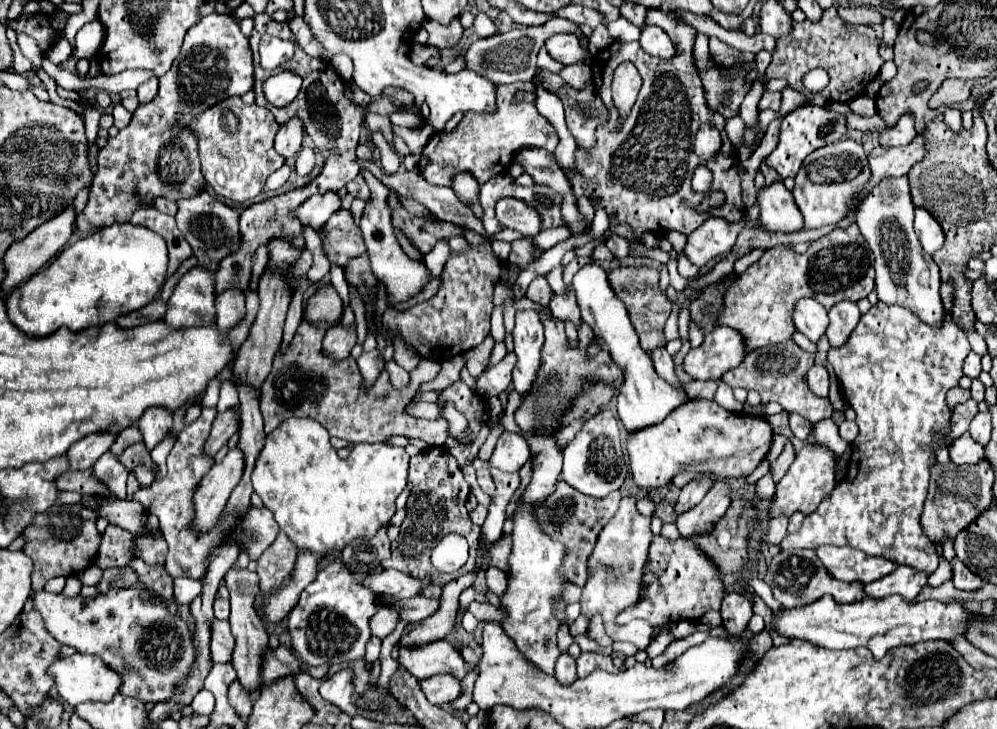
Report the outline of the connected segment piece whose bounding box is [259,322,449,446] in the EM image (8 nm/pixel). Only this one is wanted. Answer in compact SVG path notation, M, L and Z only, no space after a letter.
M301 322L287 354L275 356L273 370L261 388L259 402L267 434L273 432L285 418L301 416L321 422L331 436L343 438L349 444L385 442L393 434L421 438L423 442L427 442L427 446L445 444L445 440L449 438L449 422L444 418L436 420L416 418L405 414L403 407L403 404L407 404L415 396L417 388L423 382L429 382L439 374L441 364L437 360L423 358L419 366L411 372L411 382L405 390L397 390L391 385L386 370L381 372L373 388L361 390L361 374L357 362L351 356L341 362L335 362L329 356L325 356L321 352L323 336L325 336L323 326L311 326L307 322Z

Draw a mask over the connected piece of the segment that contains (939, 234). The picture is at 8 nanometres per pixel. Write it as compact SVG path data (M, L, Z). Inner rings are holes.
M915 208L915 232L927 254L935 254L945 244L945 232L937 220L923 208Z

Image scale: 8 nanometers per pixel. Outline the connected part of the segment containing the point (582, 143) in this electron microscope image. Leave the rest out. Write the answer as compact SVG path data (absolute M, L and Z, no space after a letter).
M545 68L537 70L535 82L561 98L565 106L565 120L567 120L569 132L573 134L581 150L589 150L589 146L597 142L597 136L595 136L597 126L609 118L609 112L603 106L597 88L589 86L585 90L575 90L567 86L559 74L553 74Z

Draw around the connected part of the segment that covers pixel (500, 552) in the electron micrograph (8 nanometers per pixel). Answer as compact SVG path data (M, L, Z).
M511 534L507 536L501 536L489 550L487 550L487 558L489 558L489 564L503 570L503 572L509 572L509 552L511 552Z

